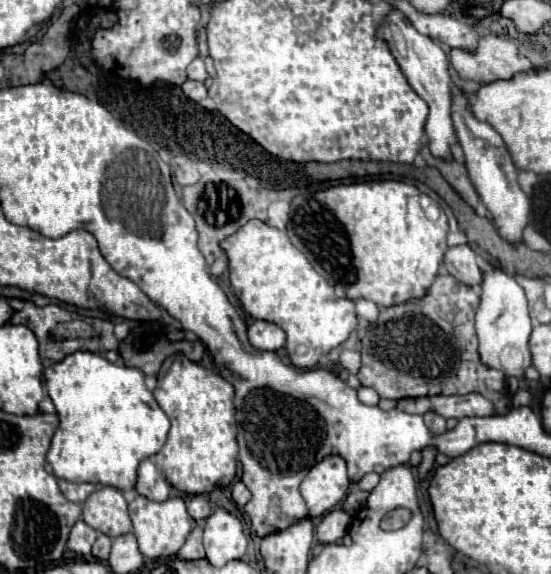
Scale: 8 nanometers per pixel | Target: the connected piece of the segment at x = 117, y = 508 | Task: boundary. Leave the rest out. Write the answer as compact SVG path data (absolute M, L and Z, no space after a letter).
M103 486L85 500L83 520L111 538L133 529L127 514L127 500L123 498L123 492L113 486Z

